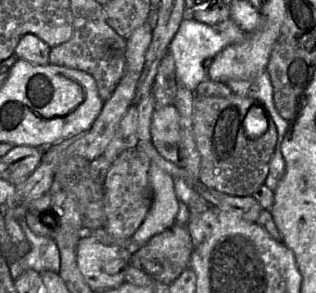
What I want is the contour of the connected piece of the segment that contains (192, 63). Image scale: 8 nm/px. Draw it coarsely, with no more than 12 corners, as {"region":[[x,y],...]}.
{"region":[[191,16],[169,51],[190,91],[208,79],[206,59],[253,31],[216,31]]}

